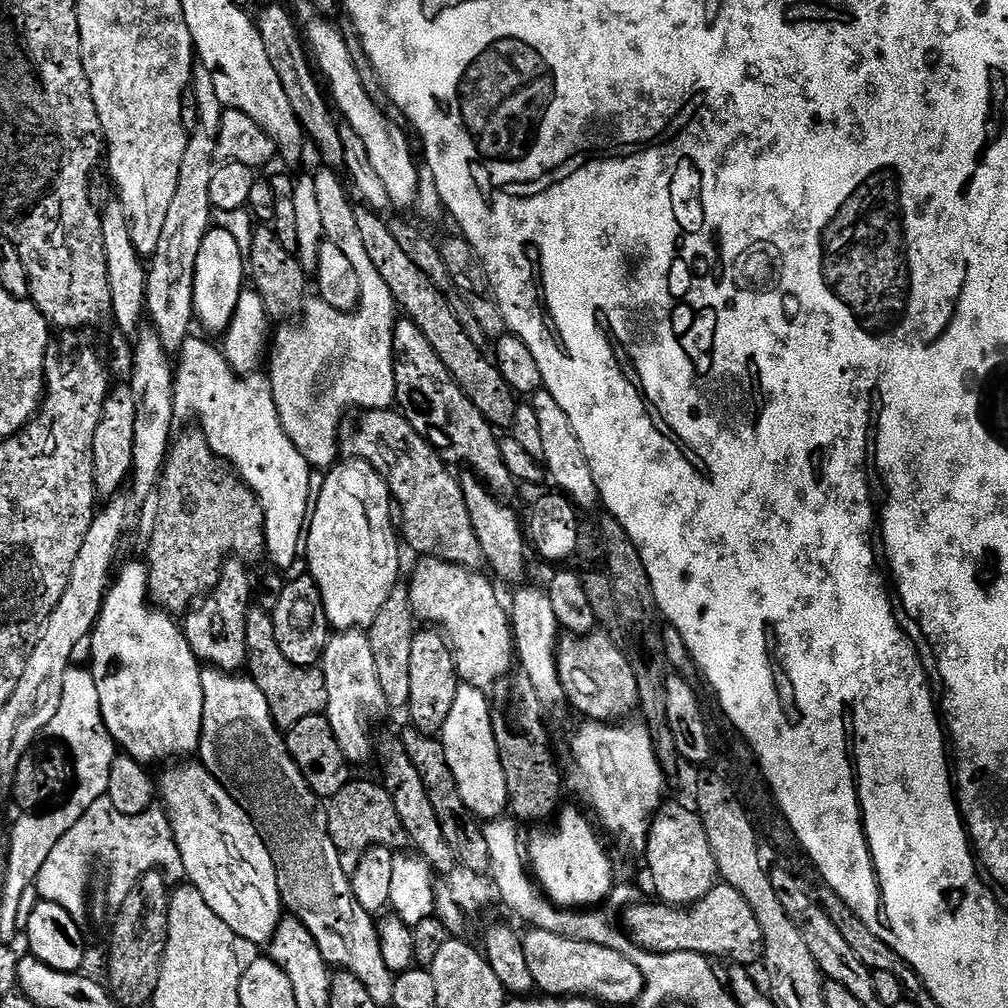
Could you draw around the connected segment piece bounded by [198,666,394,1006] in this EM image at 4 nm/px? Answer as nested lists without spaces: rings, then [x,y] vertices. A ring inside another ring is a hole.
[[[211,666],[205,667],[200,673],[202,678],[202,698],[204,699],[204,713],[202,714],[202,734],[200,735],[200,751],[198,753],[199,763],[207,768],[214,778],[218,778],[218,782],[233,798],[240,803],[242,810],[246,810],[246,814],[256,824],[256,828],[263,836],[266,846],[272,855],[272,861],[276,867],[278,874],[278,890],[283,907],[287,909],[291,915],[300,920],[306,926],[306,930],[310,930],[310,934],[314,934],[314,942],[318,942],[318,950],[322,950],[322,958],[333,969],[343,970],[354,974],[354,978],[358,978],[358,982],[362,982],[362,986],[366,986],[366,990],[370,994],[370,998],[374,998],[374,1002],[378,1006],[388,1006],[392,1003],[392,982],[394,973],[386,966],[386,962],[382,962],[382,950],[378,942],[378,934],[376,933],[376,920],[373,913],[362,910],[362,906],[356,903],[354,894],[352,893],[352,881],[342,870],[342,862],[338,862],[338,850],[334,850],[334,842],[328,833],[328,813],[322,807],[321,797],[316,796],[310,790],[310,786],[306,782],[306,778],[302,778],[302,770],[298,770],[298,766],[294,762],[294,758],[290,758],[288,753],[288,745],[285,737],[282,735],[281,729],[276,727],[276,723],[272,721],[270,714],[270,706],[266,702],[266,694],[262,694],[262,690],[258,690],[258,686],[247,675],[233,674],[231,672],[223,672],[220,668]]]

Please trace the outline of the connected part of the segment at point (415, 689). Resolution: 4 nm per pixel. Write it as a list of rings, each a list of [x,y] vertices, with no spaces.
[[[432,626],[417,631],[414,646],[410,646],[410,698],[406,713],[411,727],[417,728],[424,736],[439,737],[446,726],[446,718],[454,706],[458,687],[456,657],[443,632]]]

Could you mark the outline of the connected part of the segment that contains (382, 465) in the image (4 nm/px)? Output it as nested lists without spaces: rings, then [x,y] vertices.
[[[368,410],[360,420],[360,429],[352,436],[351,455],[364,460],[388,483],[388,491],[396,505],[402,508],[402,540],[419,555],[434,560],[445,560],[463,568],[479,569],[484,564],[482,546],[478,546],[478,534],[474,534],[474,525],[470,522],[470,510],[466,510],[460,481],[451,476],[449,465],[425,440],[416,433],[414,426],[399,410]]]

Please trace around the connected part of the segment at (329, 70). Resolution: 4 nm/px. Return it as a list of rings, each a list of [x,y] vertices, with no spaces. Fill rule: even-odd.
[[[300,2],[300,5],[294,8],[294,12],[302,21],[302,36],[306,41],[311,59],[319,75],[326,81],[327,95],[335,111],[342,117],[343,123],[349,124],[354,134],[362,138],[366,151],[370,154],[370,163],[373,164],[374,171],[378,174],[378,178],[382,178],[382,182],[386,182],[386,194],[390,194],[392,208],[411,209],[415,205],[417,194],[420,193],[420,168],[418,160],[416,164],[415,158],[412,157],[411,146],[408,145],[409,133],[407,131],[404,133],[388,120],[387,114],[372,101],[372,96],[368,93],[359,70],[356,69],[356,60],[352,57],[343,34],[332,25],[333,21],[315,15],[307,2]],[[302,19],[304,19],[304,24]],[[326,79],[328,79],[328,84]]]

